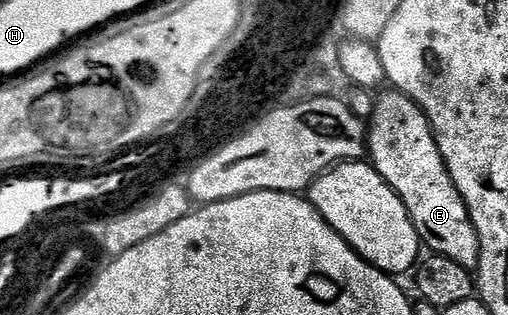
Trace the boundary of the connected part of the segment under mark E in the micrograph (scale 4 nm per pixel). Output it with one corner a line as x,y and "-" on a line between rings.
389,89
374,105
373,116
368,116
367,119
367,155
383,181
387,181
387,185
391,185
391,189
395,189
395,193
403,201
422,244
434,255
459,261
459,265
470,269
476,268
481,253
479,233
475,231
471,213
447,169
443,153
439,153
439,145
433,136
433,126
429,124
428,117
421,112
421,107
414,99
402,95
396,89

